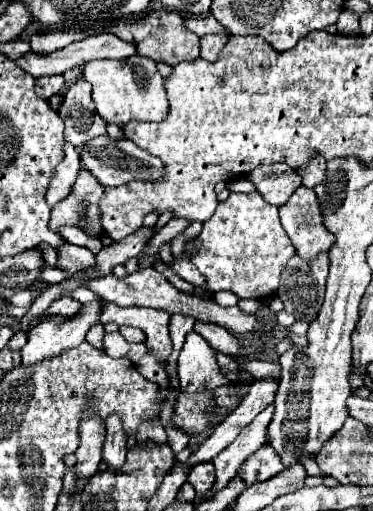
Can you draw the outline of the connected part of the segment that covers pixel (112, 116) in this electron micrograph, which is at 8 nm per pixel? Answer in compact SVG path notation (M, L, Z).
M126 58L126 60L90 60L82 66L82 76L92 84L92 100L98 114L106 122L114 122L120 128L128 120L156 120L160 122L168 112L168 100L164 92L164 80L156 70L152 58Z

